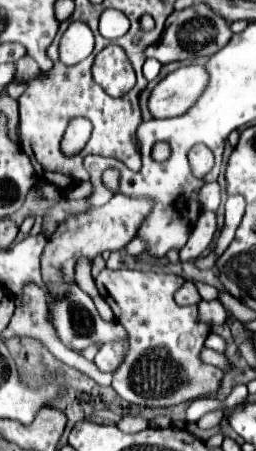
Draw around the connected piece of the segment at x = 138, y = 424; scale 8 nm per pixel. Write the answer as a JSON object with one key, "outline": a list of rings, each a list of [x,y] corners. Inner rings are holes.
{"outline":[[[125,416],[117,422],[117,428],[121,432],[129,432],[129,434],[135,434],[135,432],[141,432],[147,428],[147,420],[145,418],[139,418],[139,416]]]}

